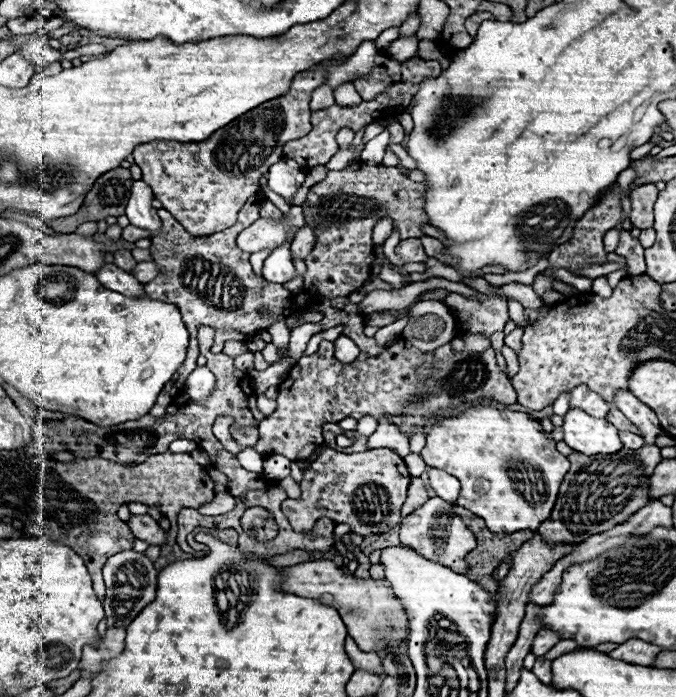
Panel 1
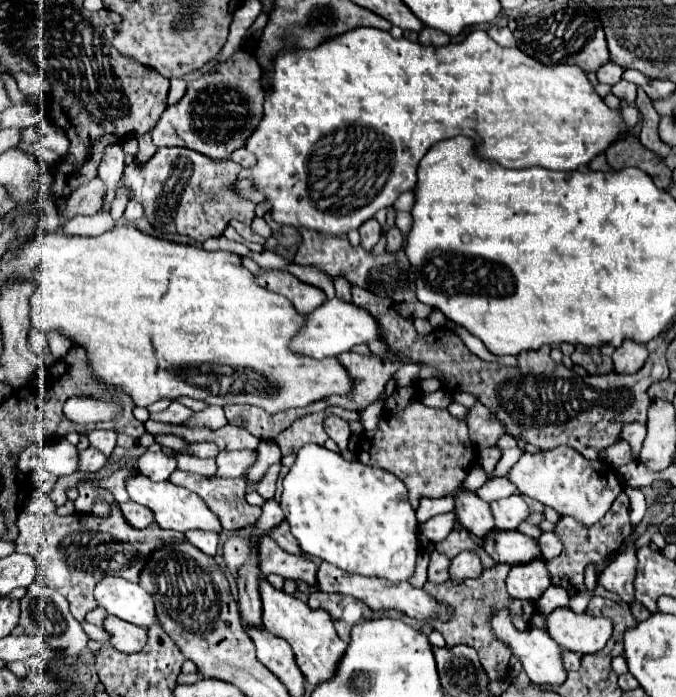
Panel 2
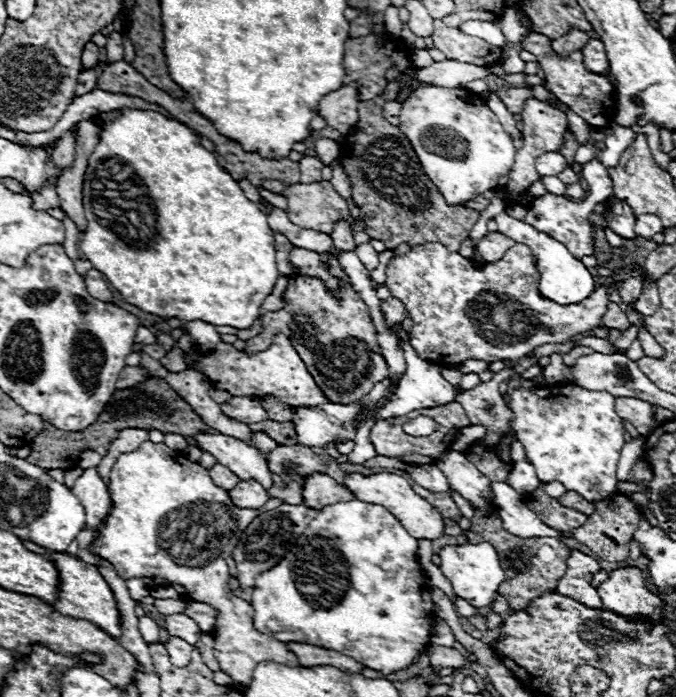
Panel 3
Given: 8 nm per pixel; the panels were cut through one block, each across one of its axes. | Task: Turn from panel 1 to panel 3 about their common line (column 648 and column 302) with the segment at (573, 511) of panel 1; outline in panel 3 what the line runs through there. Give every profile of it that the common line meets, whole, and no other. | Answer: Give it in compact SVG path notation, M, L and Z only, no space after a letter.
M302 444L278 446L266 454L270 472L274 476L274 488L268 490L272 498L280 498L286 504L302 504L302 480L312 472L326 470L326 464L310 448Z

